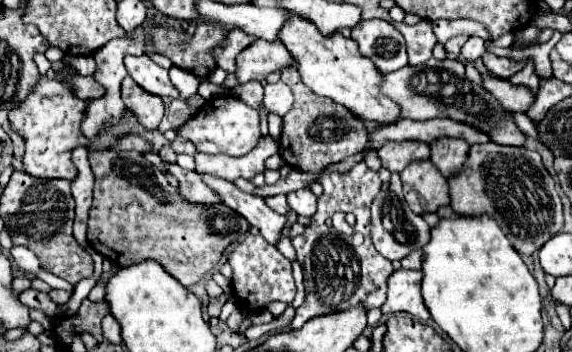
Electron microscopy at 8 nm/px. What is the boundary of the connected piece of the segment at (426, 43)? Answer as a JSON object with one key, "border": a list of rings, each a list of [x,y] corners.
{"border":[[[420,20],[414,26],[408,26],[404,22],[394,22],[394,26],[398,28],[398,32],[404,36],[406,40],[406,48],[408,48],[408,58],[410,58],[410,66],[420,66],[424,62],[428,62],[432,58],[432,48],[436,46],[436,36],[432,32],[432,24],[426,20]]]}

